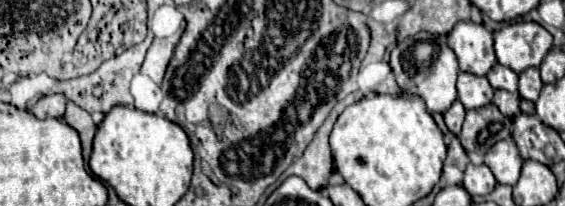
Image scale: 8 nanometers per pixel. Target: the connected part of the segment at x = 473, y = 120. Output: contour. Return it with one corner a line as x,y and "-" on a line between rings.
494,104
468,110
462,132
458,134
460,144
466,152
486,154
498,140
510,140
512,120
502,116

